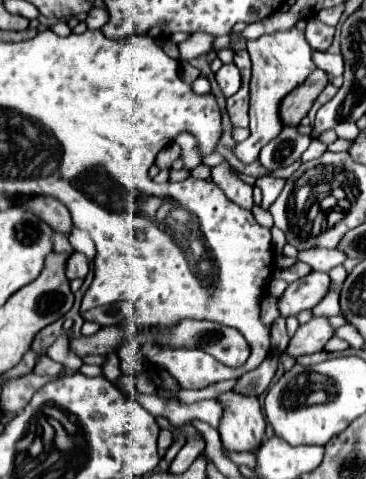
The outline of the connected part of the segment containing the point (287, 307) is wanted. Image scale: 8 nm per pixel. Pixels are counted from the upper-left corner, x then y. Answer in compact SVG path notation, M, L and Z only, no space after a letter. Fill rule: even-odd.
M312 272L298 282L290 284L284 296L278 300L280 314L284 318L296 316L306 308L314 308L330 290L330 276L326 272Z

